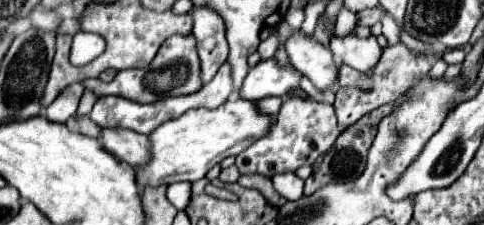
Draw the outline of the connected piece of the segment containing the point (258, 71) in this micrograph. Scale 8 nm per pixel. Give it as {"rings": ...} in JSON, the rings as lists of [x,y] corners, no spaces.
{"rings":[[[275,59],[259,61],[245,77],[239,89],[239,97],[249,101],[259,101],[271,95],[283,97],[291,89],[299,87],[299,77],[301,73],[297,73],[295,69],[277,67]]]}

